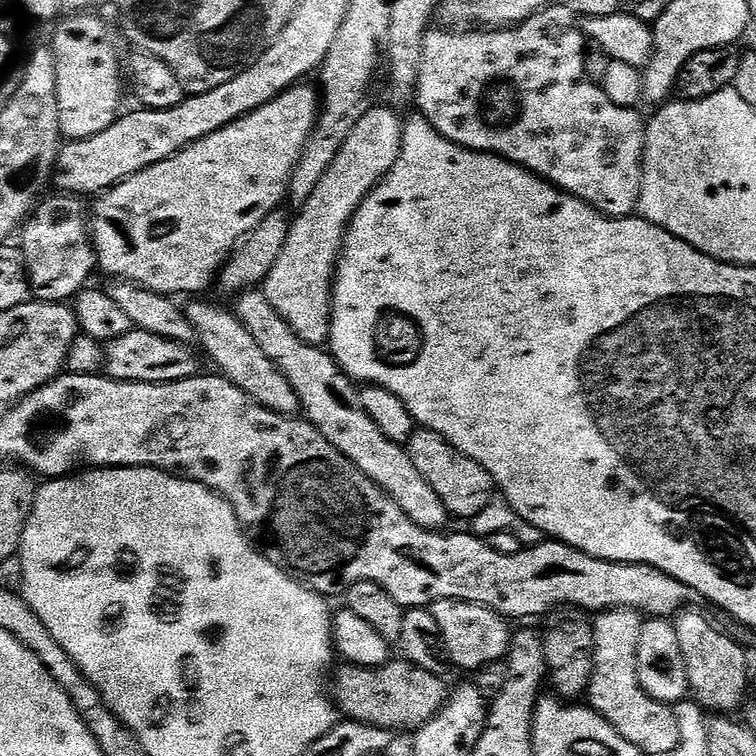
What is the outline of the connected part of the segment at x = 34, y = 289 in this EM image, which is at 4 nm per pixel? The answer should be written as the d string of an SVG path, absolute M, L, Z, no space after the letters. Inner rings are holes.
M45 195L37 203L32 215L22 225L18 246L26 258L31 295L36 300L63 304L85 288L98 265L90 235L90 212L85 201L78 196L55 195Z

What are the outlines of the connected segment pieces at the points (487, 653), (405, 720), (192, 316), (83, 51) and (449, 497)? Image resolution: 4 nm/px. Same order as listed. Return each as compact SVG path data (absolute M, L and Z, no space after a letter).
M439 600L430 605L430 611L442 630L442 642L451 663L475 670L487 664L499 664L507 657L514 632L508 629L509 621L494 610L461 600Z
M403 658L389 659L387 664L377 668L360 668L350 663L340 667L344 668L337 667L336 677L334 672L330 680L330 696L339 715L354 722L386 728L393 734L399 733L399 728L415 730L430 722L450 695L450 688L443 684L445 681L441 677Z
M196 298L192 305L187 305L188 321L190 326L194 326L196 331L195 343L204 347L203 355L216 363L215 371L226 377L231 384L238 386L254 402L258 402L263 408L269 408L271 412L277 412L283 416L295 417L301 411L298 402L298 394L294 394L294 386L286 382L284 375L262 354L262 349L258 347L258 342L238 322L235 311L219 308L216 304L207 304L204 298Z
M68 14L55 25L50 47L56 67L56 97L60 135L69 141L102 134L121 115L122 60L116 57L108 28L92 14Z
M417 427L406 447L410 462L414 462L418 474L426 478L426 483L434 489L438 498L442 498L442 506L446 506L453 517L461 516L464 522L470 522L480 511L486 510L486 506L490 506L497 491L492 475L481 464L474 462L474 458L466 458L466 454L454 450L454 446L450 446L442 434L429 428Z

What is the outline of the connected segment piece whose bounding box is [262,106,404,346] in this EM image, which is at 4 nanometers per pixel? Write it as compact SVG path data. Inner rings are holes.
M373 106L366 114L362 114L358 126L350 130L350 138L342 142L342 150L338 150L334 163L322 174L318 186L310 198L291 217L290 234L286 238L286 246L282 254L278 254L278 262L274 262L274 270L264 279L262 291L264 297L278 310L278 314L301 336L307 344L323 345L328 338L330 322L332 321L332 282L336 278L336 264L340 261L340 249L344 246L344 233L352 215L362 206L362 202L386 178L386 174L398 162L400 148L404 145L403 123L401 117L391 112L393 109Z

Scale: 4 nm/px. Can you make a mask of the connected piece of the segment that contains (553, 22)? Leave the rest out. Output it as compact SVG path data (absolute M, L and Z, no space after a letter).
M553 3L551 8L535 12L529 20L499 30L447 30L448 32L443 32L442 29L436 28L437 26L429 27L428 33L424 35L420 79L416 85L414 100L417 105L420 103L419 115L428 119L434 126L434 130L438 130L438 134L447 138L450 143L468 148L472 152L489 152L492 156L500 156L504 160L509 160L511 164L517 164L519 168L525 168L535 176L541 176L542 179L550 181L563 192L576 196L604 216L631 216L640 206L646 120L645 117L639 116L636 108L614 106L614 102L606 98L602 89L588 79L584 73L586 37L578 23L577 13L567 3L564 4Z

